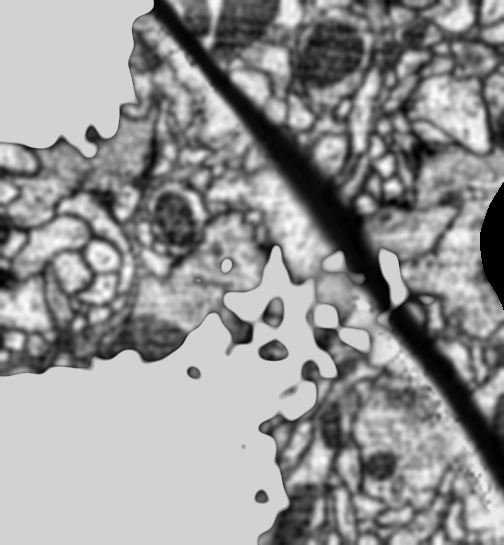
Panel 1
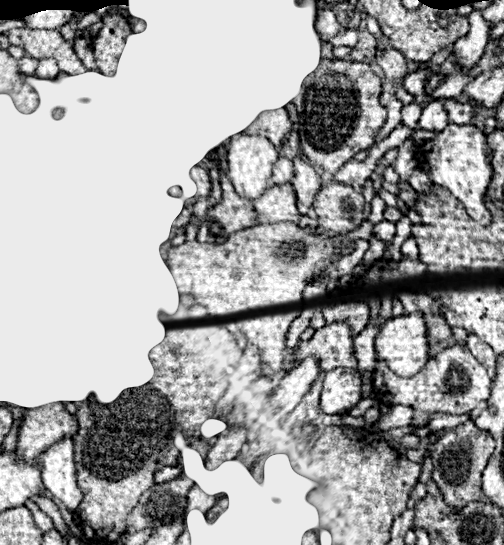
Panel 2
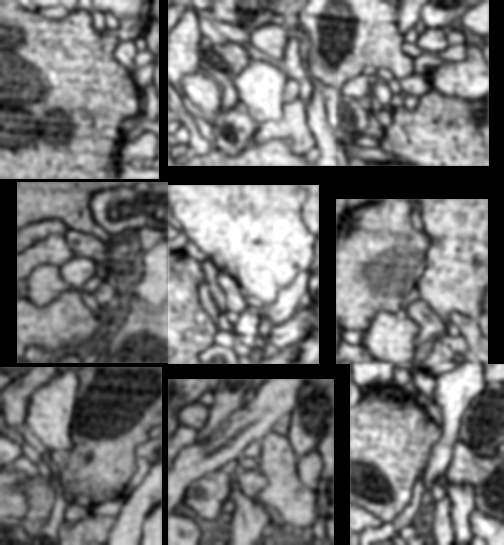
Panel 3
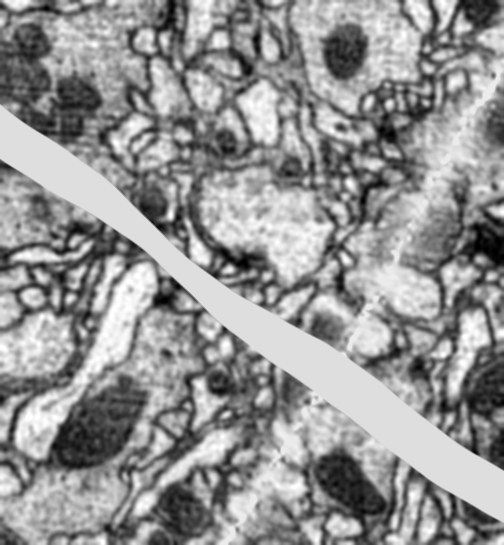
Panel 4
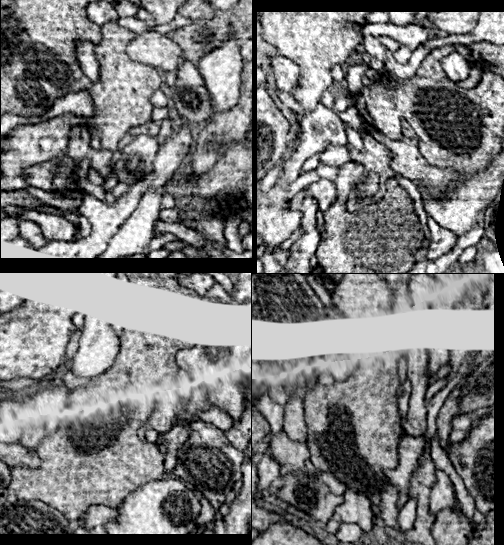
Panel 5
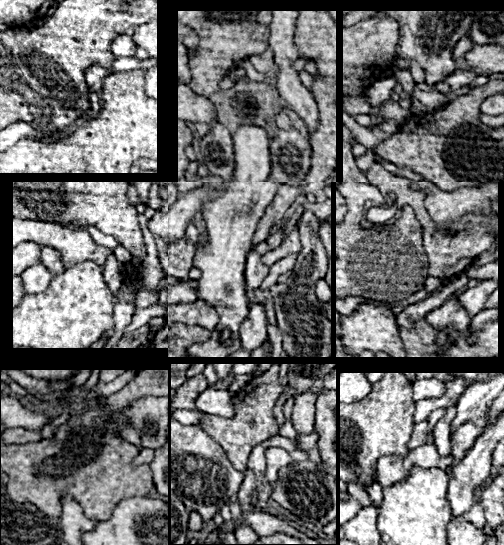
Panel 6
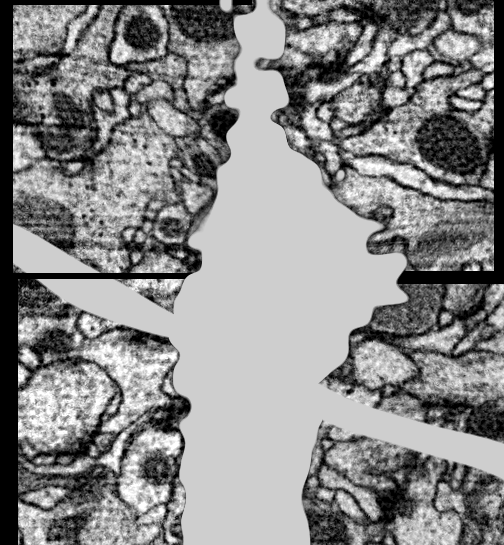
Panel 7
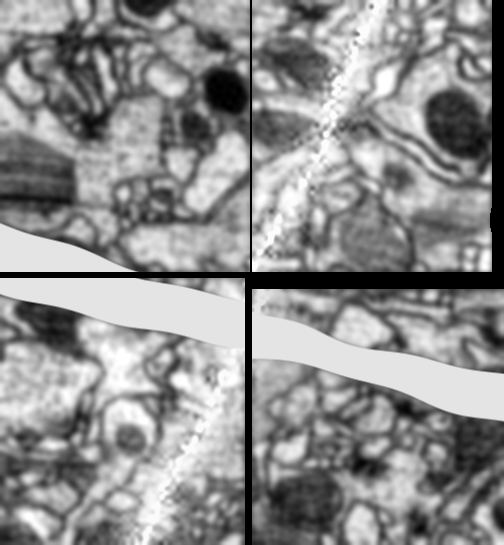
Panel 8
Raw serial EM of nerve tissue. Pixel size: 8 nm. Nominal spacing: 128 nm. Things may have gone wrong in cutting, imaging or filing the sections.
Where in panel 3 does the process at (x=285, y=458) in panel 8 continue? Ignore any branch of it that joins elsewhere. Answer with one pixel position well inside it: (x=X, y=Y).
(x=248, y=522)

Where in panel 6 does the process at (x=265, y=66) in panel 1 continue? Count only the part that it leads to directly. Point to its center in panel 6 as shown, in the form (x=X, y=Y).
(x=265, y=63)

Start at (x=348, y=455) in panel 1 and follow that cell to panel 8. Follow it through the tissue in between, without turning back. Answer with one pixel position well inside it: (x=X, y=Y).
(x=293, y=409)

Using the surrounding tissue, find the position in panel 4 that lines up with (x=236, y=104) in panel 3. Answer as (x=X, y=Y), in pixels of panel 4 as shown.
(x=242, y=113)

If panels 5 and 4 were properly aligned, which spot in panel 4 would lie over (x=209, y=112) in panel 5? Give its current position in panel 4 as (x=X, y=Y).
(x=237, y=159)

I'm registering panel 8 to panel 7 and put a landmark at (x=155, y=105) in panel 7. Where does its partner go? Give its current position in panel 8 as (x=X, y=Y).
(x=154, y=67)

